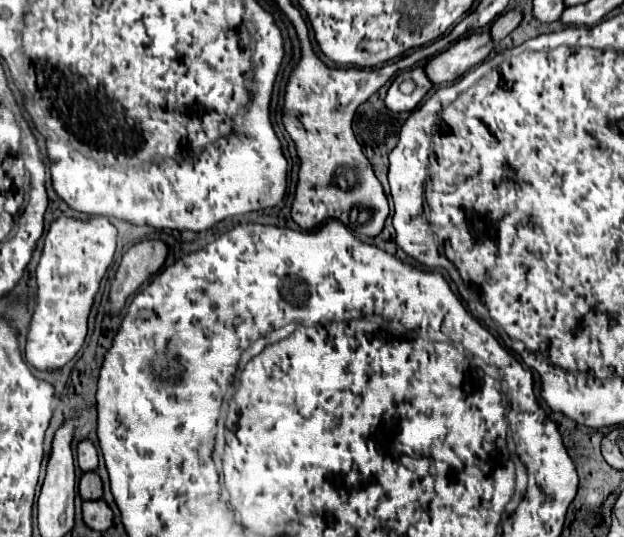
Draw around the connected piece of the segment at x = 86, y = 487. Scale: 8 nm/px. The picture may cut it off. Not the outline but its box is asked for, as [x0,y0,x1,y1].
[80,472,102,500]

